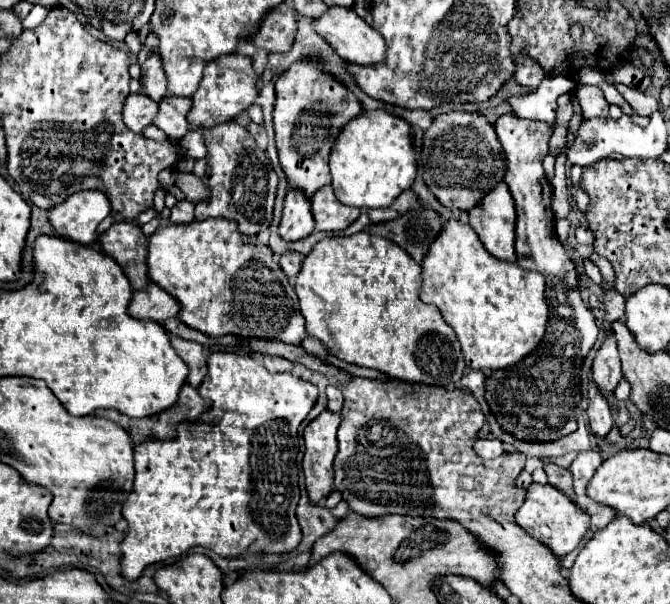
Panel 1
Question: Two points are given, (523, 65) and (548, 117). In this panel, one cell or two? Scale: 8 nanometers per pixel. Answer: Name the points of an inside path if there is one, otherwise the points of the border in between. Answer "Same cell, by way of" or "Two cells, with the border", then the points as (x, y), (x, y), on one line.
Two cells, with the border (528, 90), (538, 88), (540, 82), (546, 77), (546, 75)

